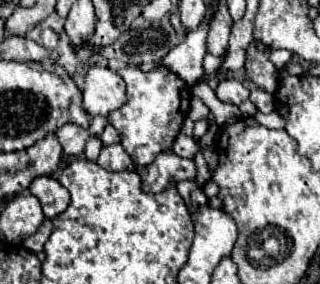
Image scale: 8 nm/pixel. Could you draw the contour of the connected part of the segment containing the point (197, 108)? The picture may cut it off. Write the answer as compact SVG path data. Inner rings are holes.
M192 98L188 116L190 116L194 122L196 122L196 120L206 120L206 118L208 118L208 108L204 106L204 102L202 102L202 100L198 100L198 98Z

